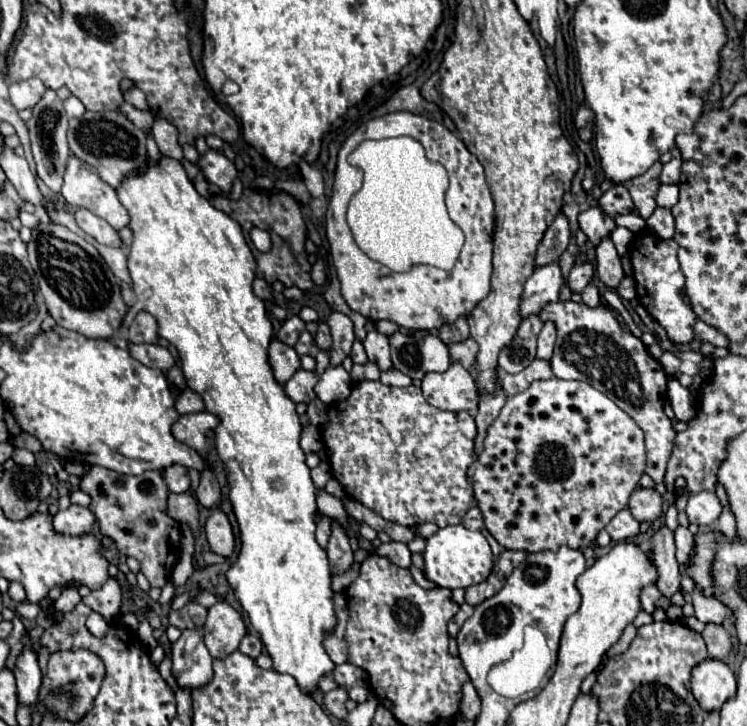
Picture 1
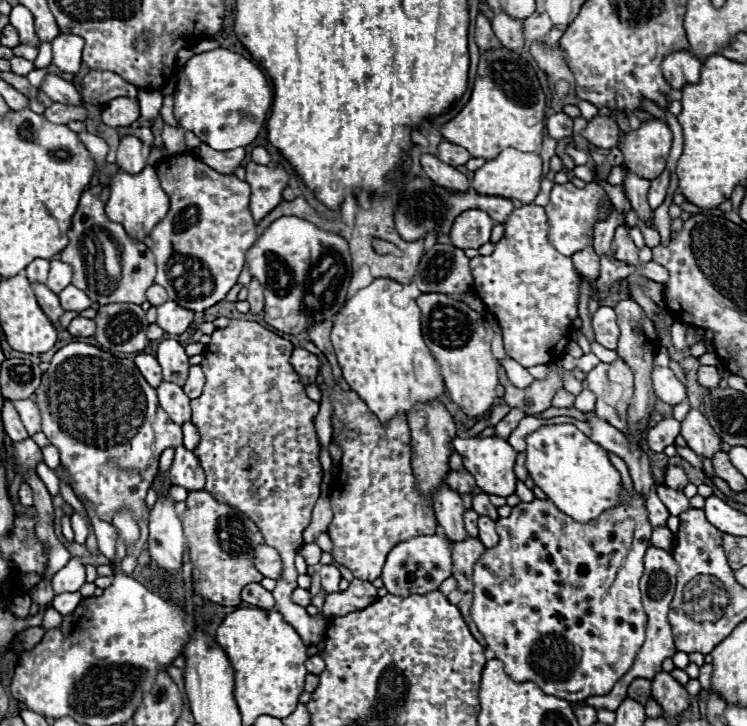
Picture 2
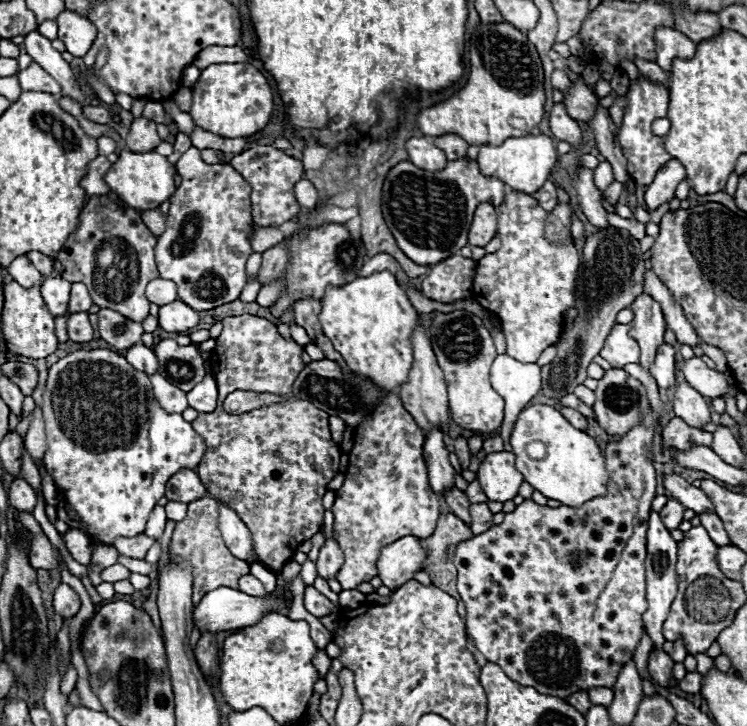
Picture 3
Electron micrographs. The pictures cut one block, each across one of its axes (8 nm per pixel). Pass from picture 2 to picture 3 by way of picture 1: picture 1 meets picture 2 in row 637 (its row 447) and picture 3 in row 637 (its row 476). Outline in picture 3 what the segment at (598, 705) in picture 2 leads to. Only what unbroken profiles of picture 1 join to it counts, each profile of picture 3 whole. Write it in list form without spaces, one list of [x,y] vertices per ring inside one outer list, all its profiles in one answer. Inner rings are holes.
[[[650,512],[650,526],[648,526],[648,556],[646,556],[646,602],[648,610],[642,614],[644,626],[654,642],[654,648],[662,648],[664,636],[662,636],[662,624],[666,620],[666,612],[670,610],[670,604],[676,596],[676,542],[672,540],[670,532],[664,528],[660,514]]]

